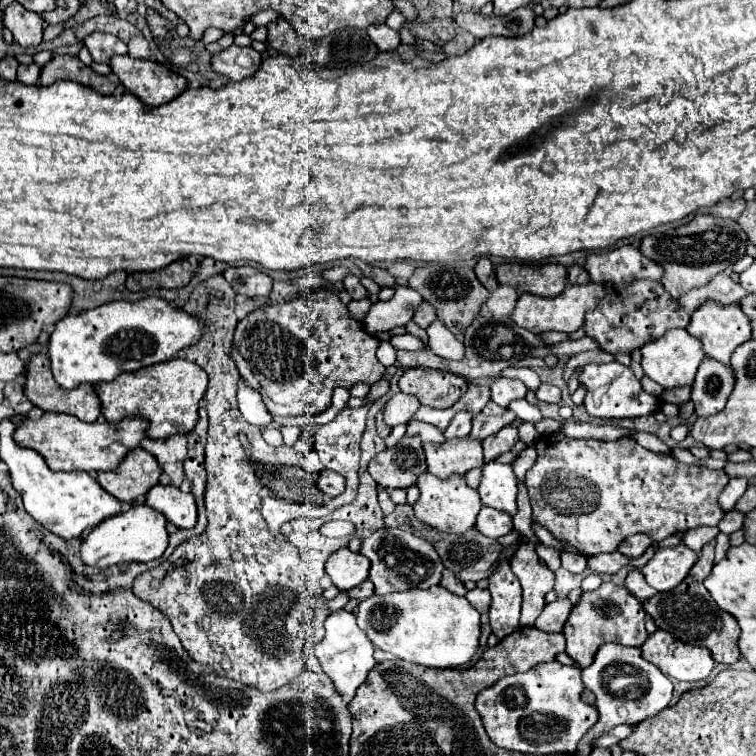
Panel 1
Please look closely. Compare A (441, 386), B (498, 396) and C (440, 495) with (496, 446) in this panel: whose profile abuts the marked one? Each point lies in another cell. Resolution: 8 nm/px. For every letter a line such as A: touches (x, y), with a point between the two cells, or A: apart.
A: apart
B: apart
C: apart

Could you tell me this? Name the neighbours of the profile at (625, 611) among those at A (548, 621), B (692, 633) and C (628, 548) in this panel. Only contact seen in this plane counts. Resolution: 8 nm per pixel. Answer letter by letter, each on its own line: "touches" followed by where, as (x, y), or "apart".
A: touches (567, 619)
B: touches (644, 610)
C: apart

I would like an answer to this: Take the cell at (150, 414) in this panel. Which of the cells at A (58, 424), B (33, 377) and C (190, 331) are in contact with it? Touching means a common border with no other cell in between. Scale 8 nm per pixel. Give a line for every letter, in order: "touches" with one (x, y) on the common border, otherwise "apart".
A: touches (132, 416)
B: touches (99, 399)
C: touches (135, 370)

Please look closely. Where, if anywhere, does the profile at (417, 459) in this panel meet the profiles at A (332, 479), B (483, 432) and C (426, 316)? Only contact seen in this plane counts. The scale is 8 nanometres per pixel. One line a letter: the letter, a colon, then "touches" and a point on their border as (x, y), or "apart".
A: apart
B: apart
C: apart

